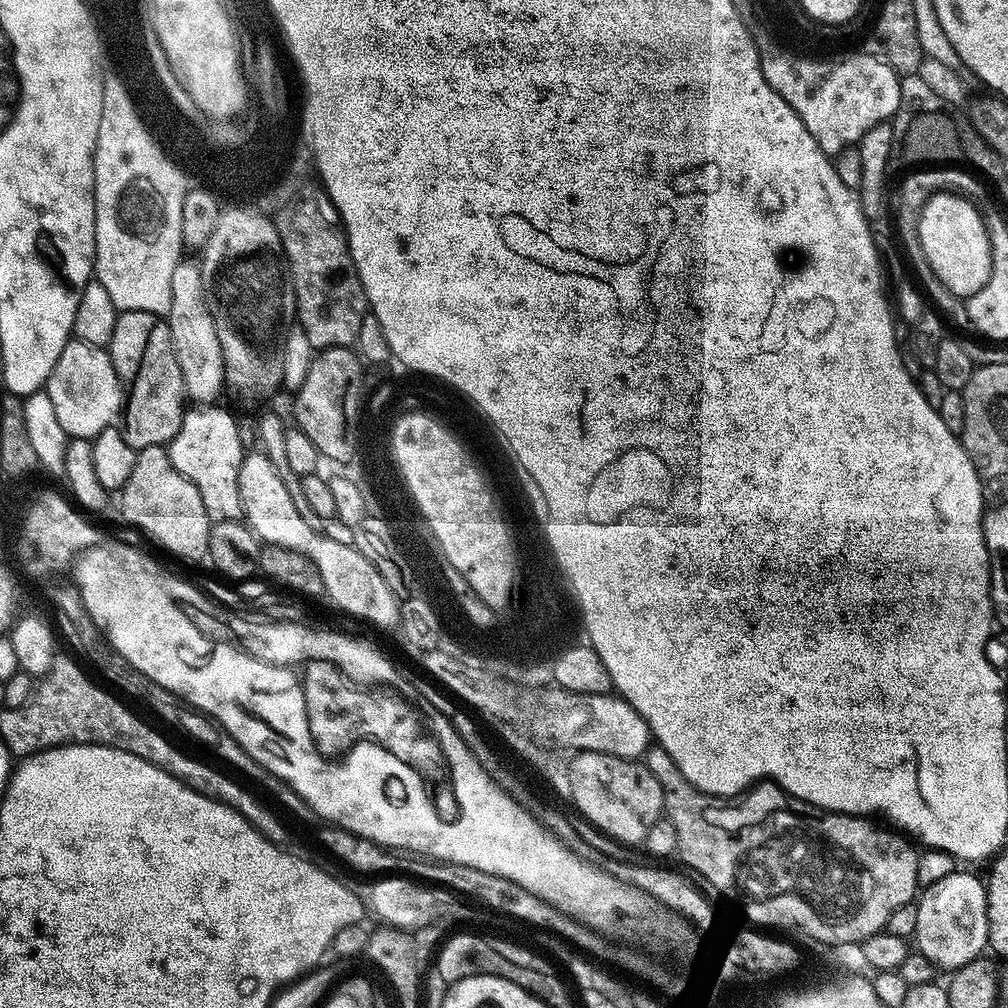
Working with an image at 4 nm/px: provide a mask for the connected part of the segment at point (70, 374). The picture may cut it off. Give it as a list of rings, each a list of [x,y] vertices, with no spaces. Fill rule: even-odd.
[[[75,338],[69,340],[62,354],[58,354],[58,362],[54,362],[46,391],[54,406],[54,415],[70,438],[92,440],[121,419],[124,387],[120,384],[107,348],[90,346],[90,342]]]

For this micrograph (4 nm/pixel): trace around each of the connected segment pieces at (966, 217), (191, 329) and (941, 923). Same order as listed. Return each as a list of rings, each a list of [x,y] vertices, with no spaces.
[[[951,191],[937,192],[925,202],[916,229],[922,254],[926,254],[926,262],[930,262],[930,270],[934,270],[938,282],[950,290],[950,294],[967,298],[978,294],[978,290],[986,286],[992,265],[990,236],[980,212],[968,198]]]
[[[183,261],[174,268],[171,282],[171,302],[165,320],[170,330],[171,346],[178,368],[182,372],[185,395],[198,406],[213,405],[224,390],[224,363],[218,336],[214,331],[213,318],[205,304],[199,267],[192,261]]]
[[[957,870],[946,874],[919,893],[918,926],[914,944],[937,969],[955,970],[977,959],[988,942],[988,889],[985,881],[972,872]]]

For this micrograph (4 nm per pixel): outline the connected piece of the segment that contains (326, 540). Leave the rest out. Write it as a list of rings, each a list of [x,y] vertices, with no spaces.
[[[263,450],[255,451],[249,451],[245,455],[238,474],[238,490],[242,494],[244,520],[253,535],[264,544],[286,546],[310,558],[314,566],[318,566],[318,574],[322,574],[327,599],[332,599],[331,603],[336,608],[344,604],[344,600],[352,600],[352,596],[348,596],[344,588],[348,588],[348,584],[352,584],[356,576],[364,576],[364,580],[356,580],[356,584],[372,584],[372,588],[376,588],[376,580],[383,580],[382,574],[378,574],[372,563],[362,553],[356,551],[351,543],[343,539],[335,540],[306,526],[301,515],[297,513],[286,486],[282,486],[282,478],[278,478],[274,462],[270,462],[270,458]]]

